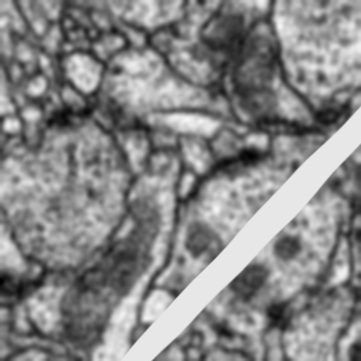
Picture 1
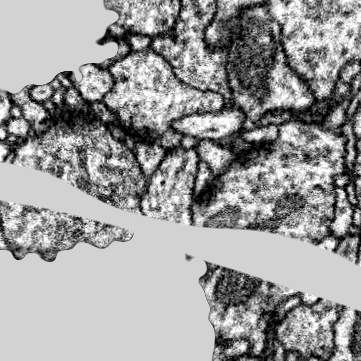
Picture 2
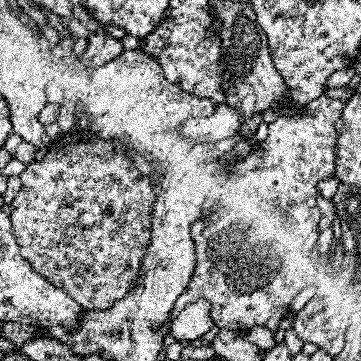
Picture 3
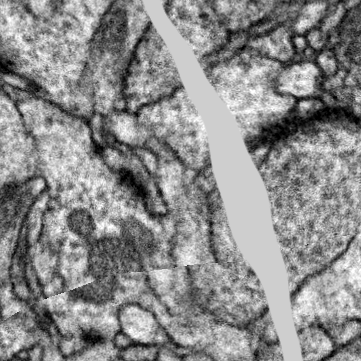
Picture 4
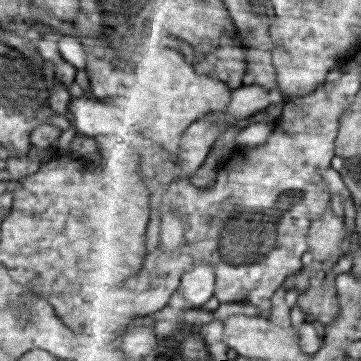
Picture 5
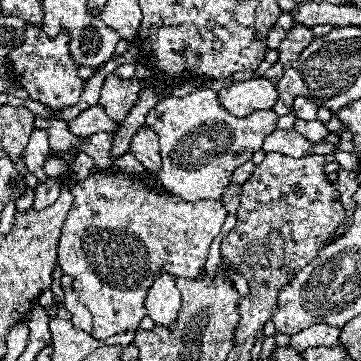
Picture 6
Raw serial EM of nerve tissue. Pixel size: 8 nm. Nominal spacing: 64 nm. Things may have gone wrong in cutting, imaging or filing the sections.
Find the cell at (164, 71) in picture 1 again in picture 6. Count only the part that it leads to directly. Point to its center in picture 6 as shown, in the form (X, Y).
(200, 144)

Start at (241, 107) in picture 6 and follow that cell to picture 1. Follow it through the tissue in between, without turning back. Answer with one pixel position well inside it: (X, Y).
(84, 72)

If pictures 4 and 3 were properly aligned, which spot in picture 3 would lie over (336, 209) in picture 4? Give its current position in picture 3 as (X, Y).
(65, 228)

